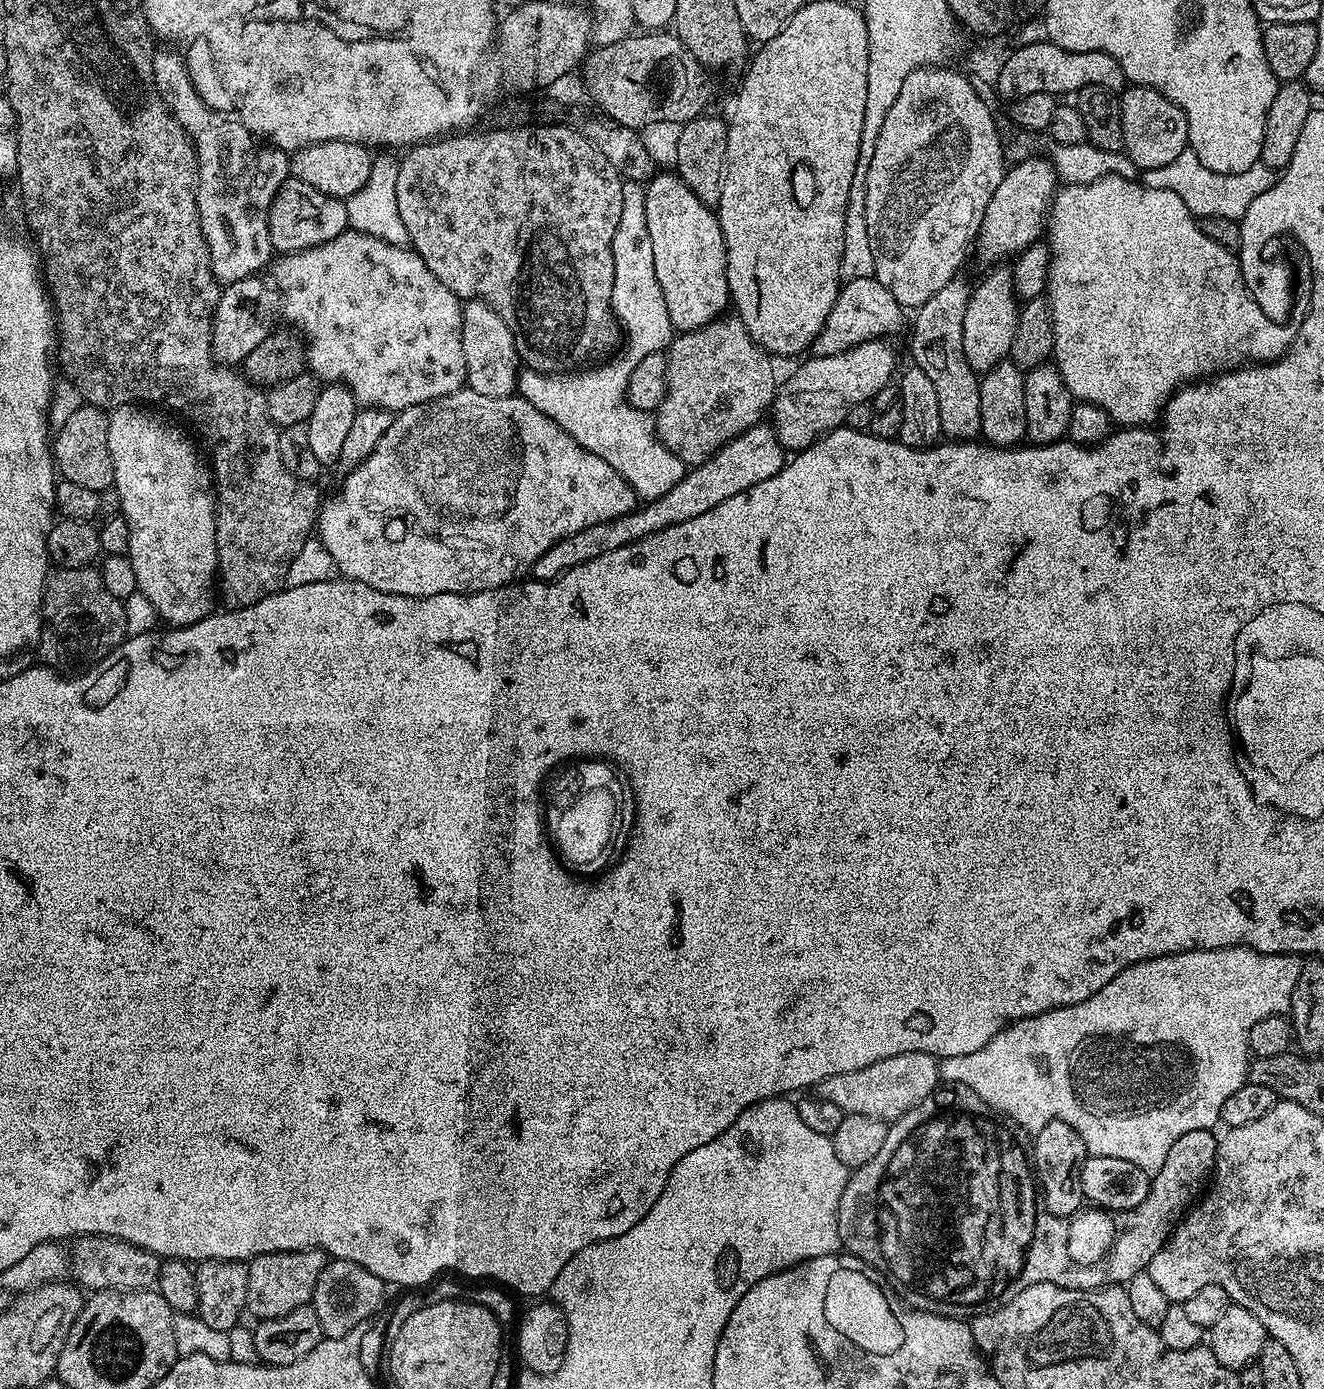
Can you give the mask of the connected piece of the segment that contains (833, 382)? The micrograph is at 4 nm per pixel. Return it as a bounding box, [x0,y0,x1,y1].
[770,339,897,450]

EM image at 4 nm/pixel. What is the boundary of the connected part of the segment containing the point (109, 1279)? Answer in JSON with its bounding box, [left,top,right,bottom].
[70,1236,161,1292]

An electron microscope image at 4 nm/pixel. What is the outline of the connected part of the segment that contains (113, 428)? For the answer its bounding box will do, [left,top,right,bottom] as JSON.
[108,404,218,626]

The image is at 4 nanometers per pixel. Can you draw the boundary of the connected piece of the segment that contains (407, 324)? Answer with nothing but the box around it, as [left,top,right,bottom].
[270,230,466,414]

